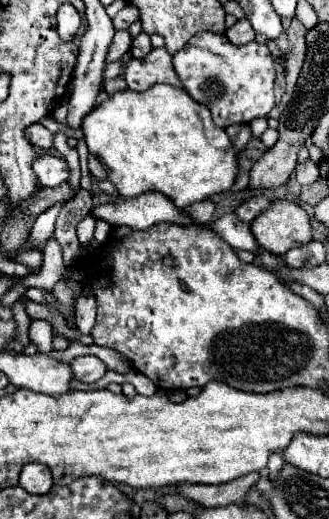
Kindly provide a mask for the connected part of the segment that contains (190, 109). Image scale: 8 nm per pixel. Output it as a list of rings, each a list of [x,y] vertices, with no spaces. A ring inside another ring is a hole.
[[[155,84],[143,92],[115,92],[87,116],[83,116],[81,130],[85,134],[89,154],[93,154],[105,166],[107,180],[123,198],[135,198],[143,192],[157,190],[177,202],[179,208],[187,208],[193,202],[201,202],[213,194],[229,190],[237,174],[237,154],[225,130],[213,124],[207,106],[197,104],[191,96],[187,96],[185,90],[169,84]]]

